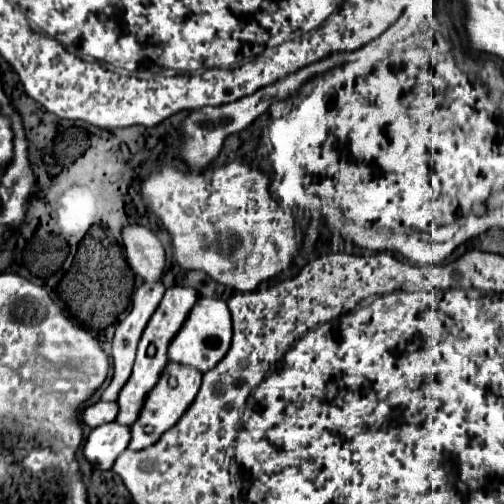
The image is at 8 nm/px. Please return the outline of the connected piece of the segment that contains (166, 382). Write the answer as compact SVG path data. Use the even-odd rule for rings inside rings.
M168 362L168 368L166 368L164 376L160 378L160 384L156 384L156 388L148 394L144 412L140 414L136 424L130 426L132 428L130 450L144 450L144 448L156 444L160 440L160 436L166 430L170 430L182 418L182 414L190 408L190 404L194 402L194 398L198 394L200 382L202 382L202 376L194 368L184 368L182 364Z

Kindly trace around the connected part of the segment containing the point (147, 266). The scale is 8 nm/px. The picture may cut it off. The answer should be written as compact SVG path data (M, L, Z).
M126 226L122 236L132 270L144 282L160 282L164 274L164 248L160 240L144 226Z

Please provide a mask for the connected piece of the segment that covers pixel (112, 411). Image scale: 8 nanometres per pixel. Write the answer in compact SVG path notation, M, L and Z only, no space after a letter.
M100 400L98 404L94 406L88 406L84 412L82 412L82 420L90 426L90 428L96 428L96 426L102 426L106 422L114 422L118 416L118 404L104 404L104 400Z

